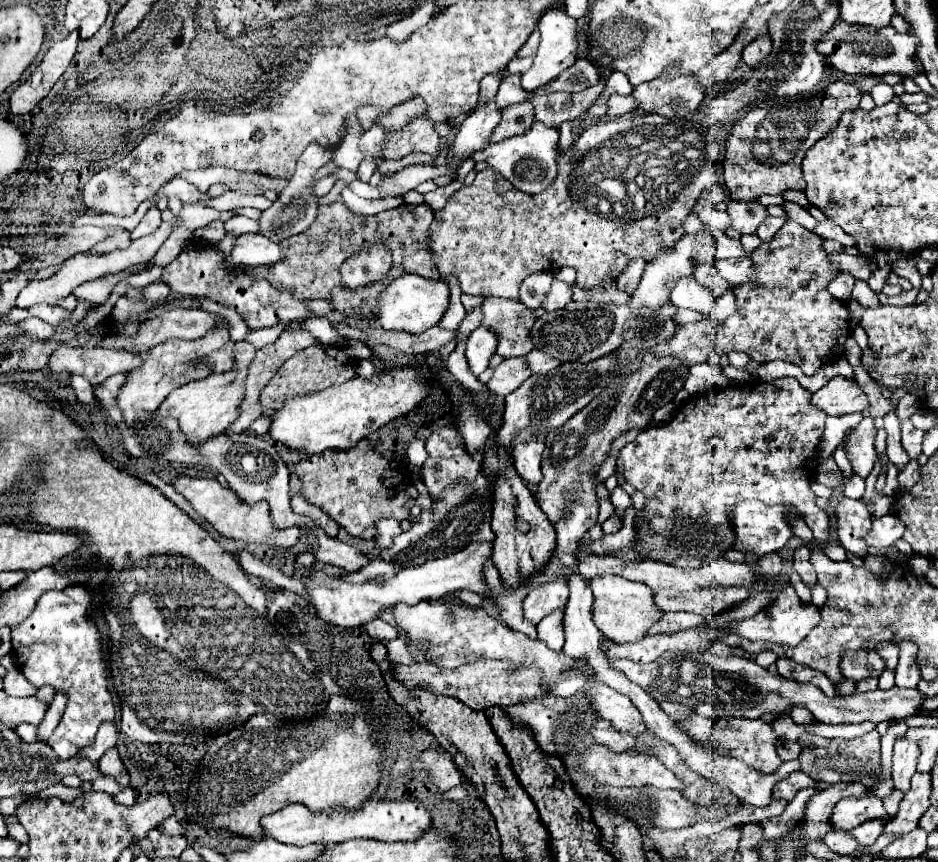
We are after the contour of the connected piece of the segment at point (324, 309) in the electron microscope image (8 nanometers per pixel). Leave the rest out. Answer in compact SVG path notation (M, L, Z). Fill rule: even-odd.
M312 300L308 302L308 306L312 308L312 312L316 312L316 318L322 318L332 310L332 304L328 300Z

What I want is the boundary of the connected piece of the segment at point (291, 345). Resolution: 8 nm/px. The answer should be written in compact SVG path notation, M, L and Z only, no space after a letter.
M296 330L296 332L282 332L282 336L280 336L274 344L270 344L270 346L266 346L266 348L262 348L262 350L256 352L256 358L252 360L250 370L248 370L248 378L246 378L246 388L244 388L244 390L246 390L246 398L244 398L244 402L242 402L242 406L240 406L242 416L240 416L234 424L230 424L230 428L228 428L226 434L244 432L244 430L250 428L250 424L252 424L254 420L258 420L258 418L262 416L262 412L264 412L264 408L262 408L262 404L260 404L260 392L262 392L262 388L268 384L268 380L276 374L276 370L278 370L288 358L292 358L296 352L300 352L300 350L312 346L312 344L318 344L318 340L316 340L308 330Z

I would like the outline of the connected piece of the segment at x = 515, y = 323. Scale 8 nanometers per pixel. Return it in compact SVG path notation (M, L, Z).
M486 298L482 310L484 310L482 326L494 330L500 338L496 350L500 356L504 358L526 356L536 348L530 340L530 330L532 324L536 322L536 316L522 302Z

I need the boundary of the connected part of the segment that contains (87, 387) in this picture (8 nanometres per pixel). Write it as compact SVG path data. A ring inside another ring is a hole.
M72 376L72 386L76 390L76 396L80 402L96 402L96 396L94 396L94 388L92 384L82 378L82 376Z

